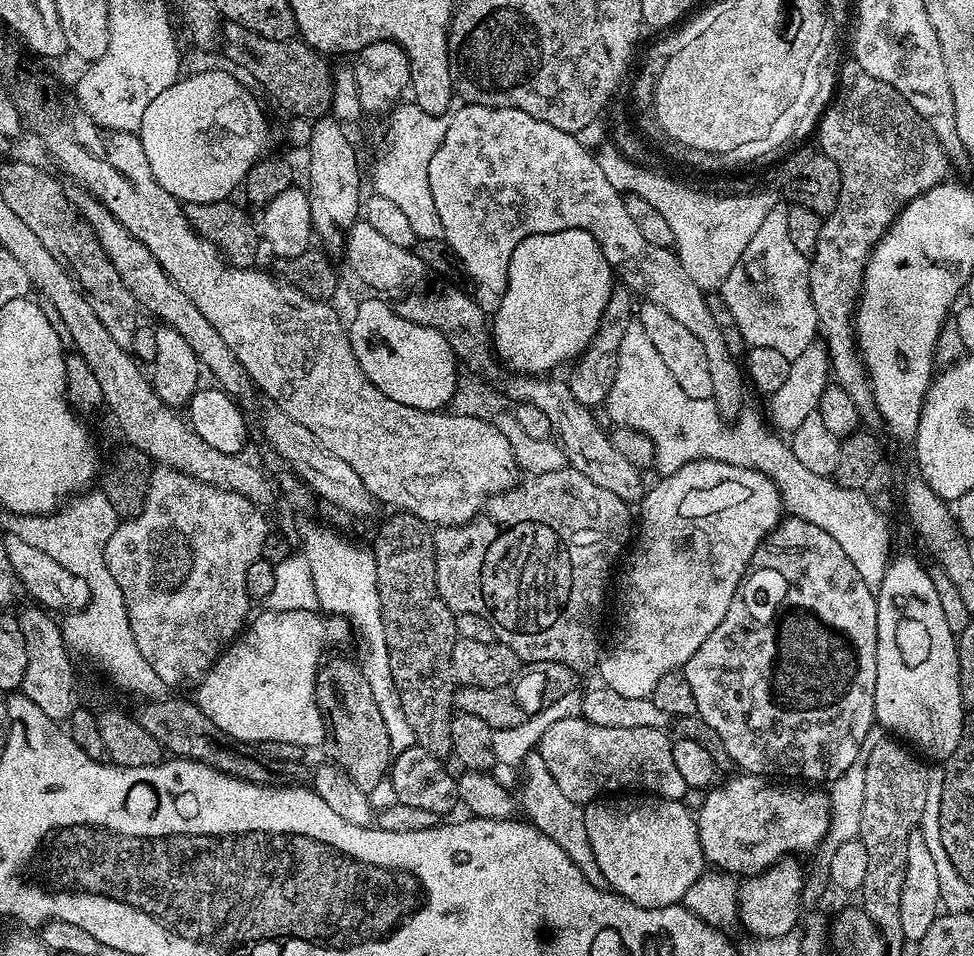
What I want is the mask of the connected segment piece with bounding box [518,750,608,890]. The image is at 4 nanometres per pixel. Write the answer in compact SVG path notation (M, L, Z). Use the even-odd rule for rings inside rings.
M533 750L528 753L522 763L523 770L524 793L518 796L518 800L522 805L522 812L524 808L523 815L528 823L534 825L548 838L554 838L554 842L558 842L558 846L562 846L562 850L570 854L570 862L574 862L574 866L578 866L578 870L586 874L586 880L590 882L590 886L601 890L607 889L606 878L602 870L598 870L598 858L594 858L594 850L590 850L590 838L586 838L586 818L583 807L570 802L570 798L566 798L566 794L558 790L558 782L554 782L550 770L546 770L546 762L542 762L539 751Z

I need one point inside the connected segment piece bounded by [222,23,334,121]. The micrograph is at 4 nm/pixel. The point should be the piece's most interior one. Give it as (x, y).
(296, 75)

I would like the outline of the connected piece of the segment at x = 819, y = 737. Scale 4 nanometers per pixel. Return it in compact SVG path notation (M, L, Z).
M789 515L781 519L780 524L754 550L754 558L748 563L748 571L740 579L738 590L730 602L730 610L726 610L726 618L718 622L714 634L698 646L698 650L683 666L686 682L690 682L690 690L694 690L696 715L702 717L722 738L726 746L726 754L730 754L733 765L741 773L765 778L784 778L780 776L797 776L797 781L825 780L831 782L838 779L850 766L861 759L865 751L864 739L868 731L874 728L876 711L874 710L874 678L878 678L878 626L876 625L876 594L866 582L862 582L862 574L858 574L858 566L846 558L842 546L826 534L826 530L818 530L814 522L806 522L802 518Z

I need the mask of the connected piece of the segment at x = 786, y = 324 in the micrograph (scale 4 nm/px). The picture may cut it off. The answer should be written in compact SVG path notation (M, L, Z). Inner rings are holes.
M772 207L754 238L750 238L746 250L742 250L742 258L734 262L734 270L726 274L718 296L731 327L740 331L745 345L770 346L770 350L778 350L778 354L791 361L817 343L818 325L814 302L810 298L809 257L795 248L788 221L787 207Z

